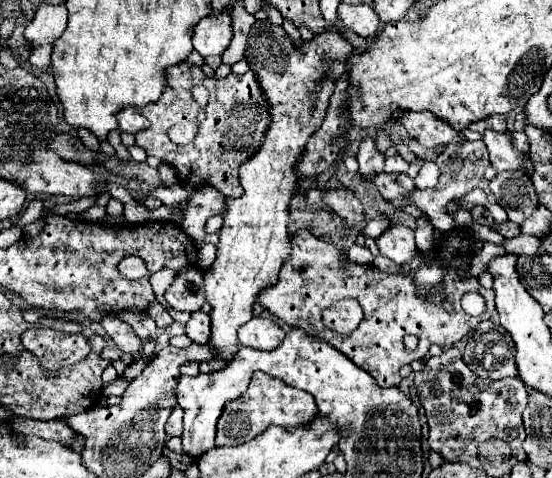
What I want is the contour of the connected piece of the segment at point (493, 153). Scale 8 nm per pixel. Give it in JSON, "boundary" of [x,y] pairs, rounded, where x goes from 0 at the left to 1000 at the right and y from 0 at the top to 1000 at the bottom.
{"boundary":[[[880,270],[873,295],[877,295],[880,308],[884,308],[888,341],[899,349],[899,358],[938,354],[938,349],[946,349],[953,337],[957,337],[953,349],[964,349],[964,345],[960,345],[960,333],[957,333],[953,324],[931,316],[924,291],[920,291],[913,278],[902,278],[902,274],[891,274],[891,270]]]}

